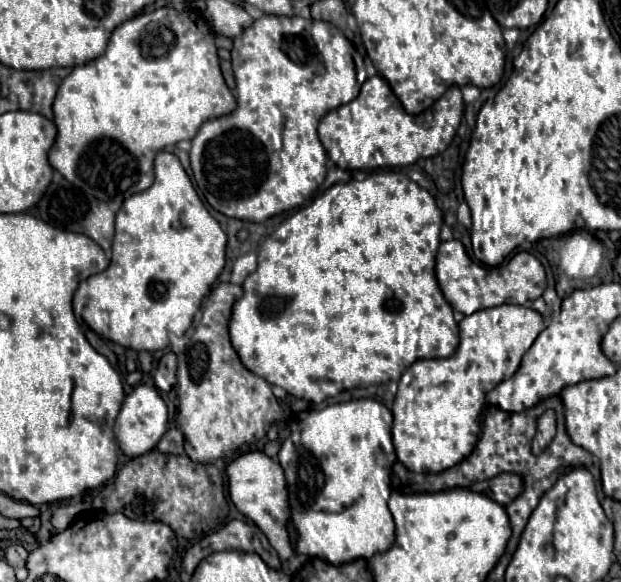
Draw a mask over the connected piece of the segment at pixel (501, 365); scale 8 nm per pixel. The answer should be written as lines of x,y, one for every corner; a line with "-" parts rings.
501,305
493,309
481,309
459,323
461,343
455,355
447,359
419,359
403,373
399,381
399,391
395,395
391,412
393,423
391,435
399,462
413,473
439,473
445,471
459,461
463,461
479,439
481,433
481,412
486,403
485,395
503,379
511,377
523,353
533,345
537,335
545,329
543,317
529,307
523,305

